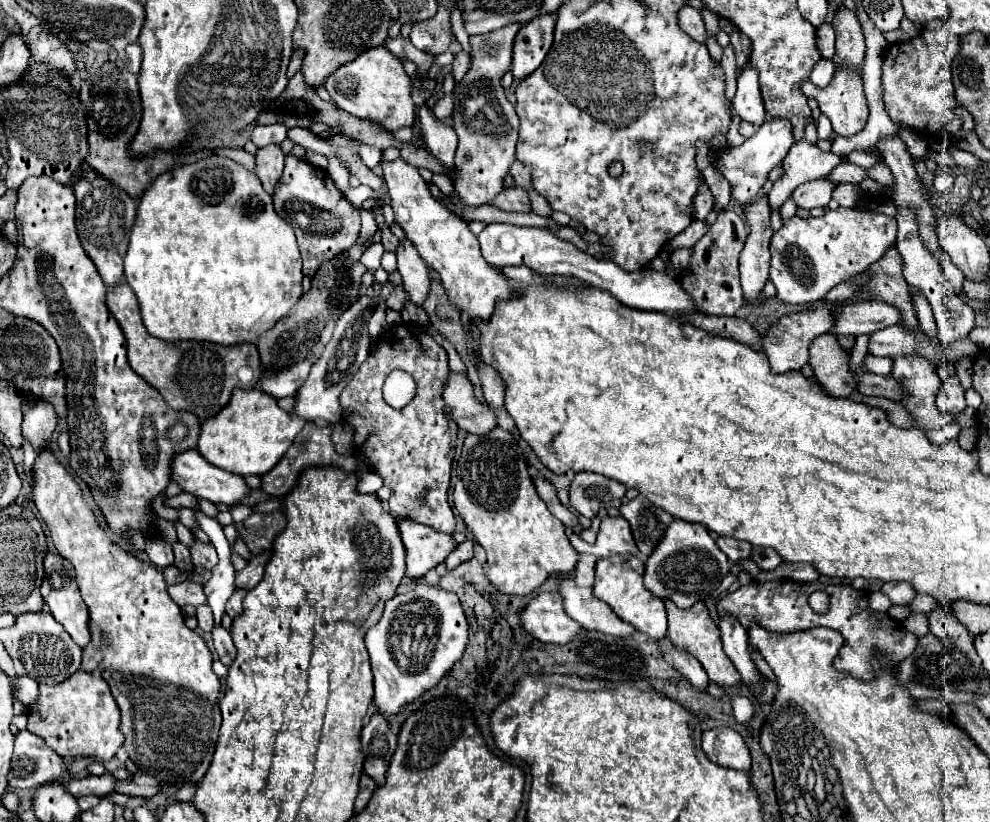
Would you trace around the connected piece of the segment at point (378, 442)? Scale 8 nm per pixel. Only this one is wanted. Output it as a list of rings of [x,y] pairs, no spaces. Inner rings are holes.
[[[402,323],[376,339],[366,365],[360,365],[358,373],[344,387],[340,405],[344,405],[344,419],[356,429],[356,449],[366,453],[376,473],[384,479],[384,485],[394,491],[388,501],[390,513],[400,519],[418,521],[440,533],[454,533],[456,517],[448,505],[448,485],[458,427],[446,413],[440,397],[446,377],[446,351],[426,331]],[[394,369],[410,373],[418,385],[416,397],[404,409],[392,409],[382,399],[382,385]],[[422,489],[426,489],[426,495],[422,495]]]

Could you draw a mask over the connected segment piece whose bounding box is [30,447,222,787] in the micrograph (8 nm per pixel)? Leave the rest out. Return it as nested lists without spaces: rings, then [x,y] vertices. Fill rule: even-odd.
[[[44,447],[38,453],[32,467],[30,485],[32,499],[52,535],[54,547],[74,565],[78,589],[90,611],[92,641],[84,647],[80,669],[102,675],[108,681],[112,697],[116,699],[122,715],[120,733],[124,735],[124,749],[140,773],[154,777],[162,785],[198,785],[212,763],[218,729],[222,723],[218,709],[220,681],[212,671],[210,649],[196,631],[186,627],[180,607],[166,591],[168,585],[162,573],[108,539],[94,511],[84,501],[78,483],[54,457],[50,447]]]

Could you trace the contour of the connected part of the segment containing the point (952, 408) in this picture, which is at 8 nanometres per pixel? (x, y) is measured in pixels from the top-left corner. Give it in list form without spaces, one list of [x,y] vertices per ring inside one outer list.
[[[950,375],[942,387],[940,387],[940,393],[938,393],[938,409],[944,411],[944,413],[950,413],[952,417],[956,417],[958,413],[962,413],[966,409],[966,401],[964,401],[964,389],[958,381],[956,375]]]

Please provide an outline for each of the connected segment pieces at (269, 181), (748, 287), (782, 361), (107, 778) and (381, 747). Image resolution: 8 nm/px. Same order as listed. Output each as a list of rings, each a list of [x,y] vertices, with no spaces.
[[[266,145],[256,151],[254,173],[268,193],[272,193],[282,169],[284,169],[284,151],[280,149],[280,145]]]
[[[760,197],[756,203],[746,205],[744,209],[746,221],[750,225],[748,241],[740,253],[740,283],[744,301],[750,305],[760,303],[760,295],[770,269],[770,213],[768,213],[768,199]]]
[[[832,303],[824,309],[816,311],[800,311],[794,319],[780,319],[776,325],[770,325],[760,335],[760,351],[770,359],[770,365],[774,371],[798,371],[808,363],[808,345],[814,337],[824,335],[832,327],[832,307],[838,303]]]
[[[104,773],[100,777],[84,777],[84,779],[70,779],[66,789],[68,793],[72,793],[76,799],[82,795],[96,795],[96,797],[104,797],[104,795],[112,795],[116,789],[118,779],[112,773]]]
[[[378,713],[372,715],[370,723],[360,733],[360,743],[364,753],[364,773],[372,777],[376,785],[384,785],[386,759],[390,763],[392,753],[396,749],[396,741],[398,741],[396,731]]]

